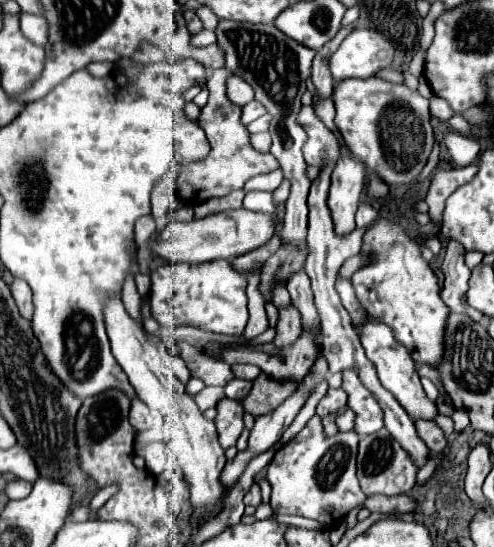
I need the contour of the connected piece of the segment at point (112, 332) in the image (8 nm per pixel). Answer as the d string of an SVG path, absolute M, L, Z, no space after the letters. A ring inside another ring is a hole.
M120 298L108 300L106 310L104 310L104 322L106 322L106 332L112 344L112 354L116 362L122 366L122 370L126 372L138 398L146 402L150 408L158 408L162 412L164 440L178 456L178 464L190 486L192 506L196 508L196 506L220 504L224 498L224 486L220 484L218 476L226 464L226 456L224 456L224 448L218 442L214 422L204 418L194 398L190 394L186 396L182 382L172 374L170 368L164 368L158 350L148 342L140 324L128 316Z

